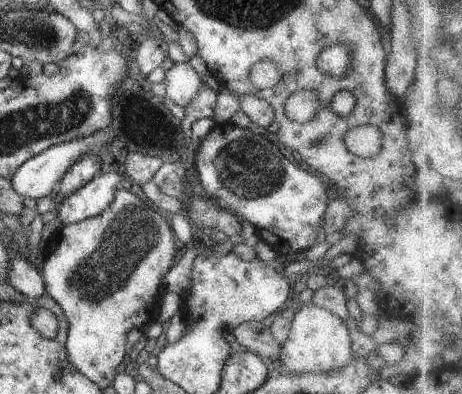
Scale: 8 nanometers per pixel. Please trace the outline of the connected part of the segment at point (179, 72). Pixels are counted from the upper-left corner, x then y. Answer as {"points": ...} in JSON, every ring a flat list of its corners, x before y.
{"points":[[188,60,174,62,174,65,165,72,163,82,167,85,167,98,180,107,188,105,202,87,201,76,190,66]]}

